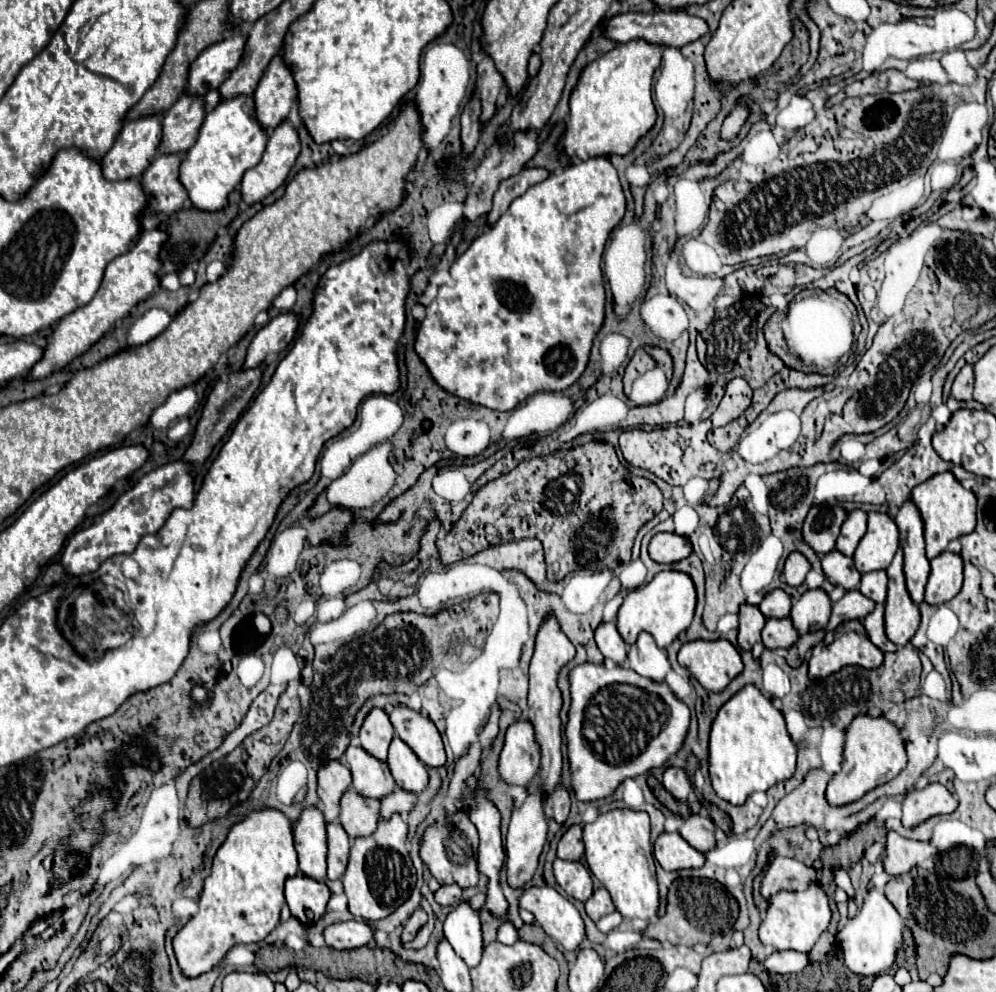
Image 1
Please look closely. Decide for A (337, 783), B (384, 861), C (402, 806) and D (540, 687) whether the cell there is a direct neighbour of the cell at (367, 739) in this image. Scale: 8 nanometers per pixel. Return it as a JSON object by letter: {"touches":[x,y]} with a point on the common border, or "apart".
{"A":"apart","B":"apart","C":"apart","D":"apart"}

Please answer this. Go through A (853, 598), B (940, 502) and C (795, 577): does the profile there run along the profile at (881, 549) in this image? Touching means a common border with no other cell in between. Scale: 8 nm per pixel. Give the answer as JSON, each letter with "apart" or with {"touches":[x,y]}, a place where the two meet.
{"A":"apart","B":"apart","C":"apart"}

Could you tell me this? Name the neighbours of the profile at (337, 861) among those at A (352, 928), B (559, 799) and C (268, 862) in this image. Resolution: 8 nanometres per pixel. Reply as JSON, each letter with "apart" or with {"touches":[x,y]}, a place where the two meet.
{"A":"apart","B":"apart","C":"apart"}

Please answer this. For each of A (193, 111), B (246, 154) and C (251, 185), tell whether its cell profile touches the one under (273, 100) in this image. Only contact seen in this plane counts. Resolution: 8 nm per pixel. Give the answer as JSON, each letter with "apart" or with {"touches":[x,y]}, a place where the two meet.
{"A":"apart","B":{"touches":[255,116]},"C":{"touches":[277,125]}}

